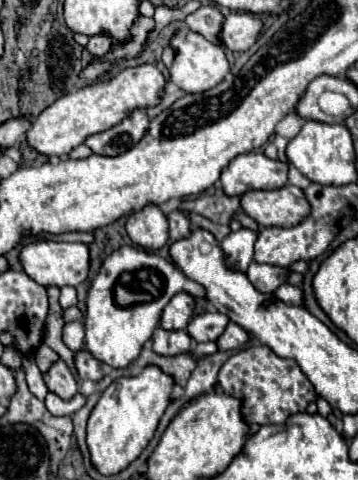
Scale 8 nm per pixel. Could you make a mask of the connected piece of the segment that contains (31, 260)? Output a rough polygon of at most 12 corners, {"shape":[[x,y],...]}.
{"shape":[[36,240],[22,246],[24,272],[42,286],[88,278],[86,244]]}

